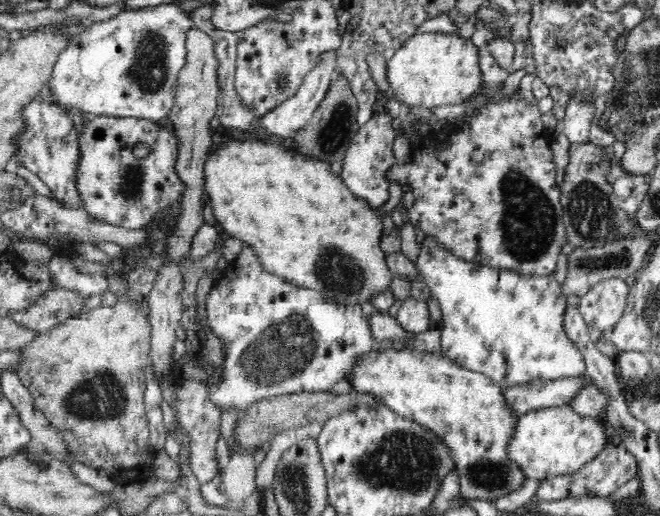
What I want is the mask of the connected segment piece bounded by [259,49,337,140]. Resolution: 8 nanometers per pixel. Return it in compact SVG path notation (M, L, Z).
M328 49L326 52L320 52L318 60L316 60L316 66L308 71L296 94L276 107L270 114L260 117L259 126L265 128L269 134L273 134L277 140L293 137L310 121L317 106L322 102L326 92L328 92L328 88L336 74L336 65L337 49Z

